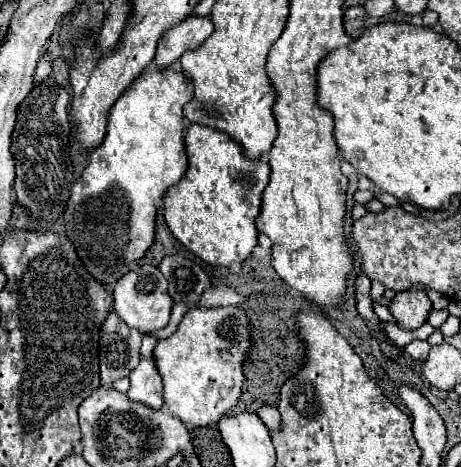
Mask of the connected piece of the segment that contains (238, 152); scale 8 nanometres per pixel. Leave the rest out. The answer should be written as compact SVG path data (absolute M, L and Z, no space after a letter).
M192 123L184 135L188 169L180 183L164 195L164 219L172 235L210 265L242 263L258 243L254 219L260 213L262 191L268 185L270 165L252 161L226 133Z

